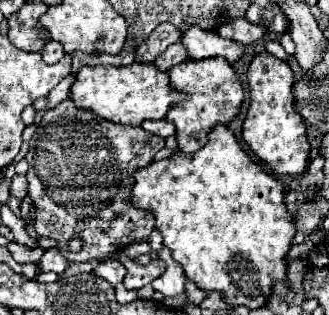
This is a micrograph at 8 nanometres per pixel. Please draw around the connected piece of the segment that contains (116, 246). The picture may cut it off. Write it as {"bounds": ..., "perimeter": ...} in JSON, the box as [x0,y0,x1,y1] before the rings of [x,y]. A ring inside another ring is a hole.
{"bounds":[25,98,163,262],"perimeter":[[[69,98],[47,110],[33,138],[29,140],[29,152],[25,156],[29,162],[29,196],[37,208],[35,232],[39,236],[53,238],[57,242],[59,252],[67,248],[67,240],[73,234],[79,234],[83,238],[83,248],[79,254],[67,252],[69,262],[101,260],[109,254],[117,254],[131,242],[147,240],[147,236],[155,228],[155,216],[149,210],[135,208],[129,200],[129,190],[133,186],[133,172],[149,164],[155,152],[163,146],[163,138],[145,132],[141,126],[121,126],[101,120],[99,116],[93,116],[85,110],[77,110]]]}

